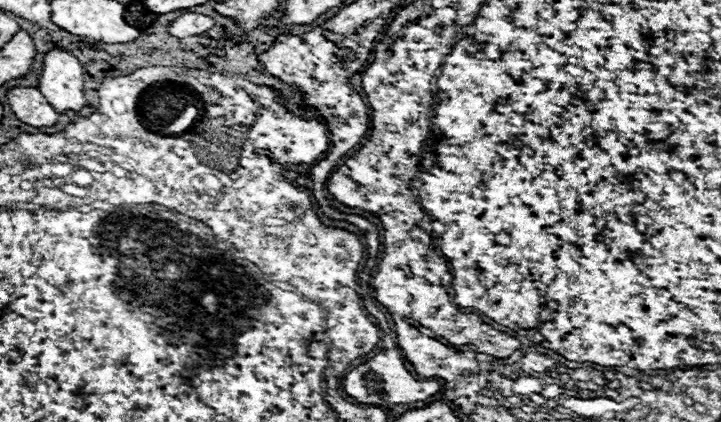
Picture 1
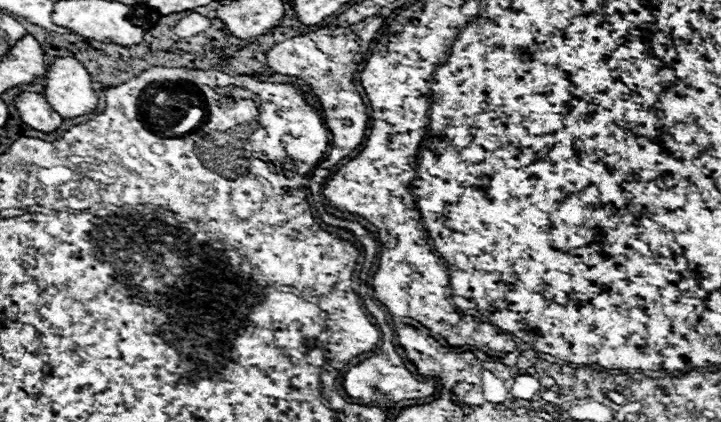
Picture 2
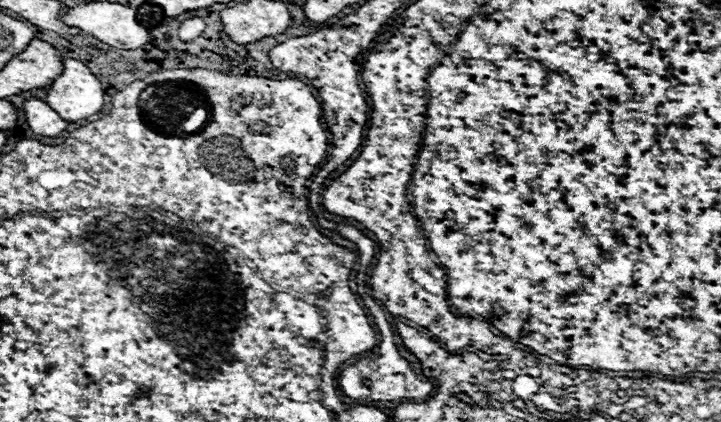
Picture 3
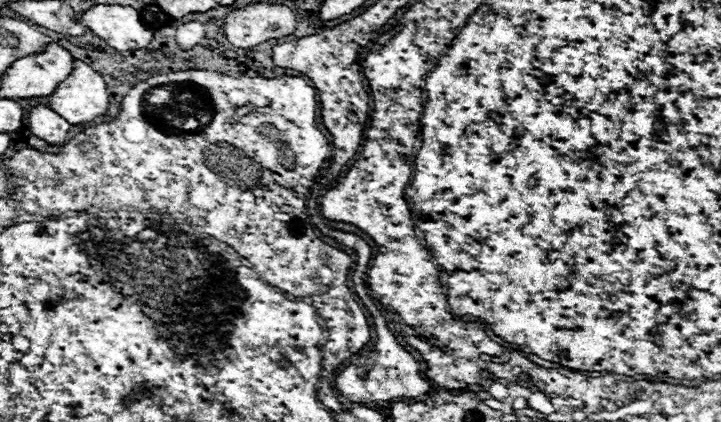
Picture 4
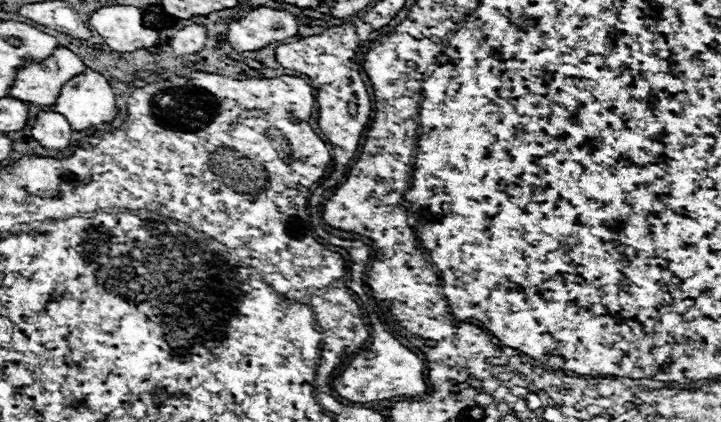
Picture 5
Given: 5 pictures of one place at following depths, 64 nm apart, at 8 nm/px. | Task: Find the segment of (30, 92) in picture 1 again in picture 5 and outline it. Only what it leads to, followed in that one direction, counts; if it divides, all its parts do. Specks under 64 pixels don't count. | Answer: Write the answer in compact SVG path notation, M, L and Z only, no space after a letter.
M40 112L34 122L32 136L48 150L62 152L72 146L72 128L58 112Z

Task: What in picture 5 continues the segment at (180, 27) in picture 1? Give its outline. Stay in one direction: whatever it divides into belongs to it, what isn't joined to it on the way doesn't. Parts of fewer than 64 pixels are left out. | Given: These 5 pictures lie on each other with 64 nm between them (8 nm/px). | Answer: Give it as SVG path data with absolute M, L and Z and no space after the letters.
M198 24L186 26L182 30L176 32L176 36L172 38L172 50L176 56L190 56L196 54L204 48L206 44L206 30L200 28Z

